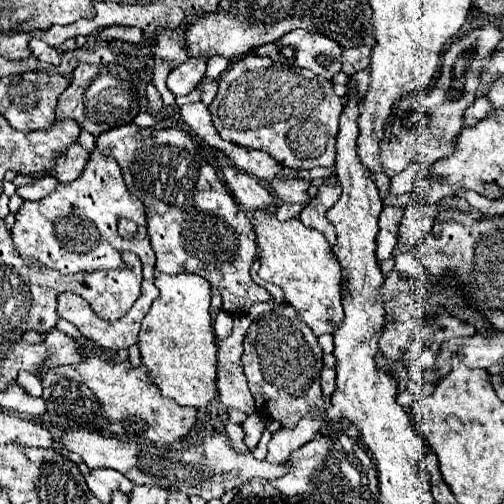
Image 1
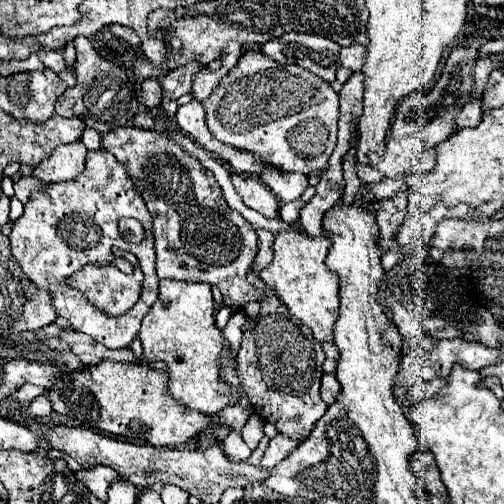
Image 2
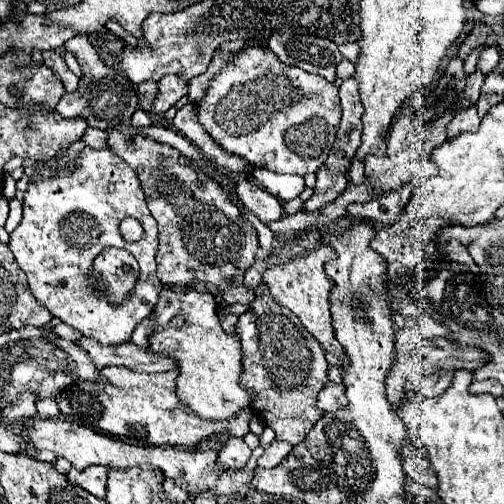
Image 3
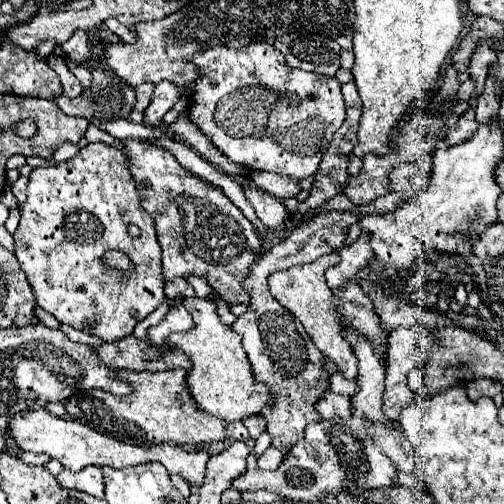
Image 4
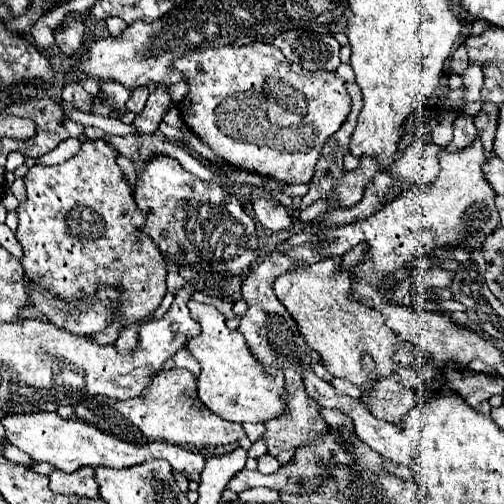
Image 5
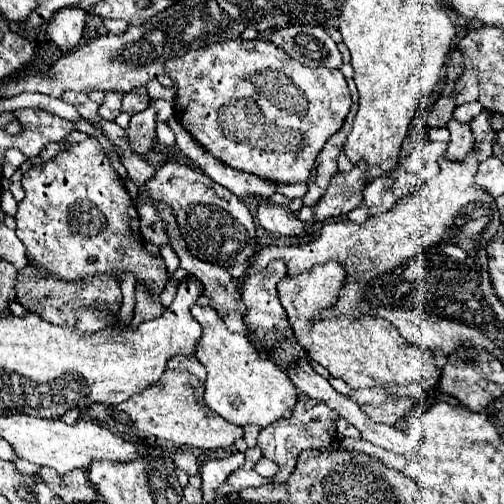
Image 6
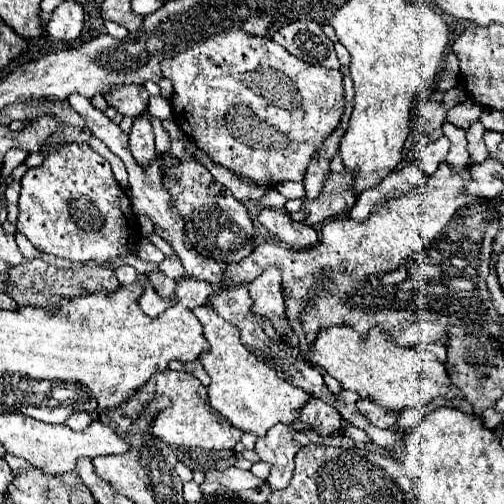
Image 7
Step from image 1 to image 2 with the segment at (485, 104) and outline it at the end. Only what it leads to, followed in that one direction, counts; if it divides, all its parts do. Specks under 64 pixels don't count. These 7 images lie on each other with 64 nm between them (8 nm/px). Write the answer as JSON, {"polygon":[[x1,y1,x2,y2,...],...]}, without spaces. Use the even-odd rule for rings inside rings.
{"polygon":[[472,100,466,104,458,116,456,116,456,130,458,128,476,128,482,120,482,110,480,110,480,100]]}

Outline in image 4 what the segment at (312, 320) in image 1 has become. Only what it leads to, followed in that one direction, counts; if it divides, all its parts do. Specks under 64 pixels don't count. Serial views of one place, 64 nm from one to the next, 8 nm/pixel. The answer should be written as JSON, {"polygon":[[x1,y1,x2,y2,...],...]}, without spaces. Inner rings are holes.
{"polygon":[[330,252,310,264,302,264,302,266,274,272,268,278,268,284,270,284,272,296,300,320,306,334,312,338,314,346,336,364,336,370,344,378,354,380,356,370,358,370,358,360,356,360,356,354,352,352,352,346,344,338,344,332,354,330,354,332,366,336,366,340,370,340,376,346,376,356,386,358,388,330,382,328,380,316,374,312,372,302,366,298,366,294,360,290,358,284,356,284,356,288,340,288,340,290,328,288,324,272,328,266,336,266,338,262,340,262,338,252]]}

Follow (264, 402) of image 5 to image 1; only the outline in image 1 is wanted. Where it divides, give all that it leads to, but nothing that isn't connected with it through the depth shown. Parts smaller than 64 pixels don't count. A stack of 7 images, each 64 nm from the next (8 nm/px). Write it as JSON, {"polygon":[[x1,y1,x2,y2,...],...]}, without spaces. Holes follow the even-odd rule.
{"polygon":[[156,272,160,298,142,320,140,354,160,392,180,406,206,408,216,400,216,336,210,316,210,284,196,274,168,276]]}

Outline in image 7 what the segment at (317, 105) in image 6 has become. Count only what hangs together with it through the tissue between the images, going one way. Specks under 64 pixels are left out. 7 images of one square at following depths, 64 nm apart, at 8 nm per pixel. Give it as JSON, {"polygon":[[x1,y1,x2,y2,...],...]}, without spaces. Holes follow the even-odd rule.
{"polygon":[[224,30,218,34,212,34,212,38,198,42,194,46,190,46,186,52,180,52,172,58,166,58,164,62,160,62,160,70,166,78,172,80,174,84,174,94,172,94,172,112,174,112,174,120,180,126,180,130,194,140,194,144,216,164,236,172,238,176,244,176,248,180,252,180,256,186,274,186,280,182,288,182,288,180,302,180,304,178,304,170,310,162,310,158,316,154,318,146,326,140,328,134,332,134,340,122,342,110,344,110,344,92,342,92,342,74,340,70,328,70,322,66,310,66,302,60,298,60,296,56,292,56,288,50,280,48,278,44,272,42,272,38,260,38,260,36,252,36,244,30]]}

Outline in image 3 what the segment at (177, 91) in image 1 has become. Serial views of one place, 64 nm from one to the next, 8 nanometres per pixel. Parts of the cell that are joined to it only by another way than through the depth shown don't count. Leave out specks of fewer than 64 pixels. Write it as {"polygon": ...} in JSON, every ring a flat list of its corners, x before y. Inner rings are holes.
{"polygon":[[164,76,158,82,158,96,152,104,152,114,164,114,182,96,186,96,186,92,188,92,188,84,180,80,180,76]]}

